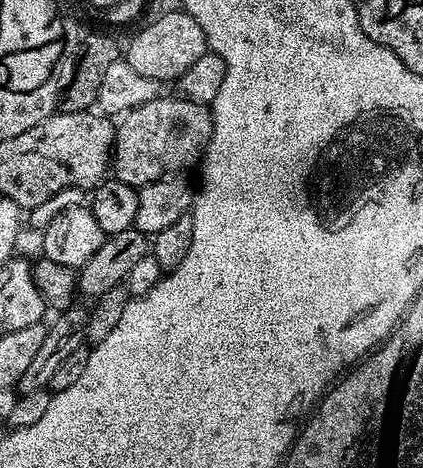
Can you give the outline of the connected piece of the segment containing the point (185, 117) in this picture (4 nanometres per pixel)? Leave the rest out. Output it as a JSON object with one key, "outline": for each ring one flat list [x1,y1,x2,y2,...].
{"outline":[[160,94,153,102,137,106,118,121,113,149,114,179,140,189,144,184,174,177,182,168,200,163,213,134,211,110,206,104,188,100,182,94]]}

